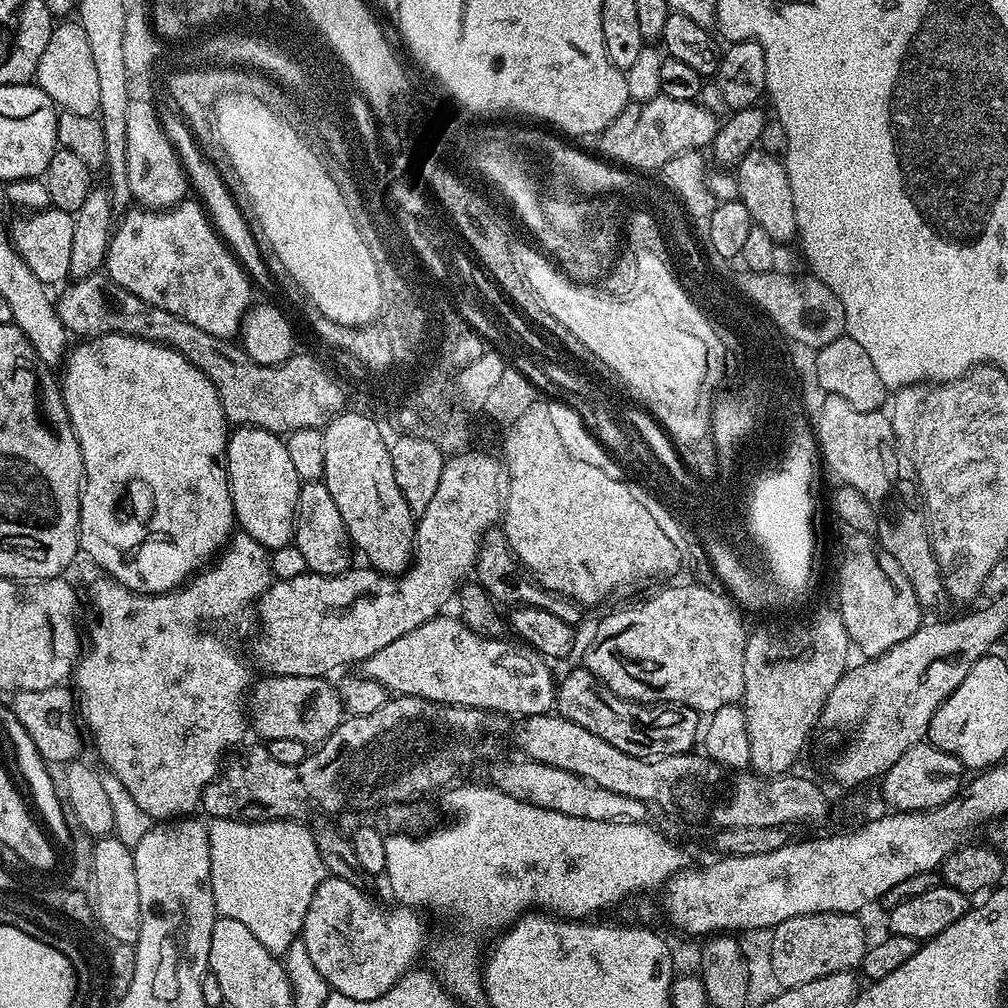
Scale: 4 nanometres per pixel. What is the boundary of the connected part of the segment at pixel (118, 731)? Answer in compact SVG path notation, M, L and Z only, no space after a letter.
M237 531L211 563L201 568L179 588L173 588L170 592L155 594L131 592L126 586L122 586L111 578L100 578L104 580L96 580L92 584L92 608L96 611L96 621L93 622L92 629L86 632L86 647L83 649L80 659L76 661L74 669L74 681L76 680L74 692L78 697L78 716L83 727L88 727L88 732L92 735L92 744L96 747L101 762L105 764L103 767L107 771L113 772L118 778L118 782L122 782L122 786L126 786L126 790L130 790L134 802L138 802L138 806L142 806L142 810L153 821L167 822L173 818L184 818L195 813L192 811L201 807L200 799L204 793L204 787L215 776L220 775L222 765L225 763L224 755L231 748L238 747L243 742L244 735L250 732L250 720L246 715L245 700L254 684L253 669L247 659L244 661L236 653L235 646L226 637L219 636L216 631L226 627L227 624L236 624L239 620L246 619L248 614L250 616L253 613L254 605L259 601L261 594L274 582L269 559L269 553L261 544L254 542L254 538L250 538L244 532Z

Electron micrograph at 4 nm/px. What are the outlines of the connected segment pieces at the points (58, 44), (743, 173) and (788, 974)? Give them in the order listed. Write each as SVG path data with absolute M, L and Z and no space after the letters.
M60 22L53 27L50 42L46 42L46 50L42 50L42 58L38 58L34 83L54 101L57 109L74 114L96 116L100 110L98 73L94 67L94 57L90 51L90 42L86 38L86 30L78 22L64 23L68 22Z
M757 146L745 154L735 165L734 175L740 191L739 200L750 210L750 218L755 227L766 230L770 238L777 242L797 239L796 219L794 218L794 194L790 194L790 178L781 157L771 156Z
M823 912L822 914L802 914L798 918L786 918L786 922L782 922L777 928L771 929L772 949L769 950L768 956L772 959L772 976L780 983L781 989L793 988L794 986L802 986L802 982L814 982L814 978L822 978L826 974L834 974L835 972L850 972L859 969L861 962L864 960L866 951L866 943L864 944L864 924L860 921L859 915L850 912Z

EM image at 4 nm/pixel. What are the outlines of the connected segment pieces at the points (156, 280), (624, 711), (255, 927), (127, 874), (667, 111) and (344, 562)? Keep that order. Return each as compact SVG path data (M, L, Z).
M185 198L167 210L136 206L121 216L108 244L108 277L138 294L142 302L194 322L206 334L235 337L253 303L254 285L212 227L204 208L195 199Z
M577 666L573 672L559 677L558 687L554 692L554 708L559 715L570 722L598 734L610 746L635 756L669 756L691 752L697 747L698 737L702 732L701 713L681 704L653 706L634 700L623 700L604 687L587 668Z
M219 818L213 819L208 824L208 837L210 838L210 876L211 876L211 892L215 900L215 908L219 917L228 917L232 920L238 920L243 923L250 932L256 936L260 944L268 949L270 953L276 957L283 958L286 950L290 950L290 946L296 939L299 939L303 931L306 910L309 909L311 898L318 886L326 878L326 869L322 858L316 849L316 842L311 831L307 832L304 829L305 825L300 822L293 822L291 820L262 820L259 822L249 822L246 820L222 820Z
M115 835L97 839L90 851L93 860L95 889L100 893L100 905L95 907L96 923L103 935L119 944L135 946L140 937L140 903L138 902L138 874L134 874L132 849L127 848Z
M655 96L652 100L630 102L604 132L599 133L600 148L613 165L628 170L663 169L676 156L709 147L718 127L718 117L695 100Z
M323 479L309 480L300 485L294 544L302 552L307 571L323 576L342 576L353 567L353 542L348 537L346 522L342 522L342 513L334 503L330 490L326 490Z

